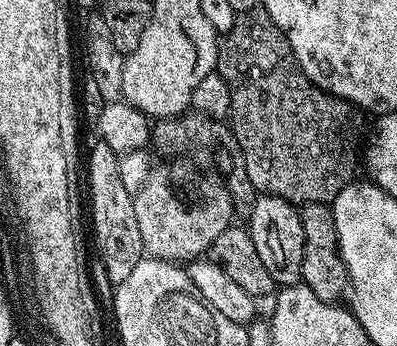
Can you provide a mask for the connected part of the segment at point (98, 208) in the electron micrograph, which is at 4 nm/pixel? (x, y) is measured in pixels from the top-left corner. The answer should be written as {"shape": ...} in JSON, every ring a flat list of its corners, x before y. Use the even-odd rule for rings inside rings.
{"shape":[[98,144,90,155,84,158,84,182,90,185,90,206,88,202,88,218,94,221,94,242,98,245,98,254,102,257,102,266,113,285,118,285,132,273,132,268,144,257,142,241,140,240,140,228,136,224,136,208,134,207,134,195,124,188,124,179,120,177,120,155,112,148]]}

